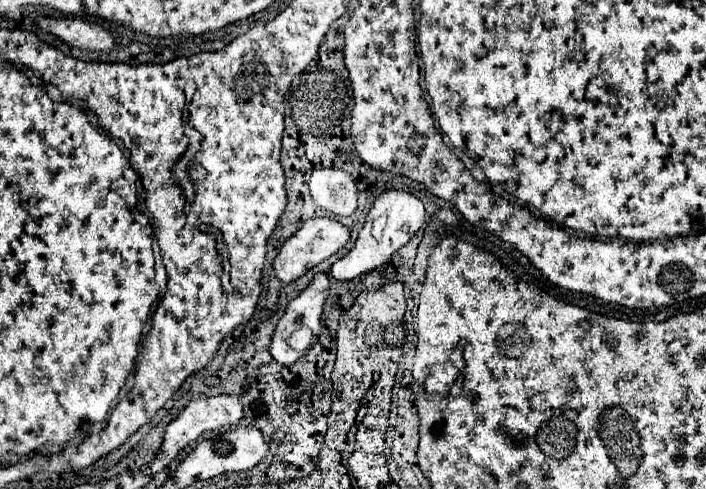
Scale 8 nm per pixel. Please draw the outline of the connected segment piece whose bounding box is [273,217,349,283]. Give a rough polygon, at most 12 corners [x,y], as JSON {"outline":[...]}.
{"outline":[[309,219],[283,243],[275,275],[291,283],[335,255],[349,229]]}

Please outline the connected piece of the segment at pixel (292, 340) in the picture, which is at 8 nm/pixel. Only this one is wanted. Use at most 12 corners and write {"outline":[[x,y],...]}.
{"outline":[[329,277],[287,305],[269,353],[291,365],[317,343]]}

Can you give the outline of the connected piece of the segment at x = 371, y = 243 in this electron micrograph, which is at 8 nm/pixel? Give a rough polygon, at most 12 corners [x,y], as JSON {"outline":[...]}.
{"outline":[[385,191],[355,247],[331,265],[351,281],[385,265],[425,223],[415,195]]}

